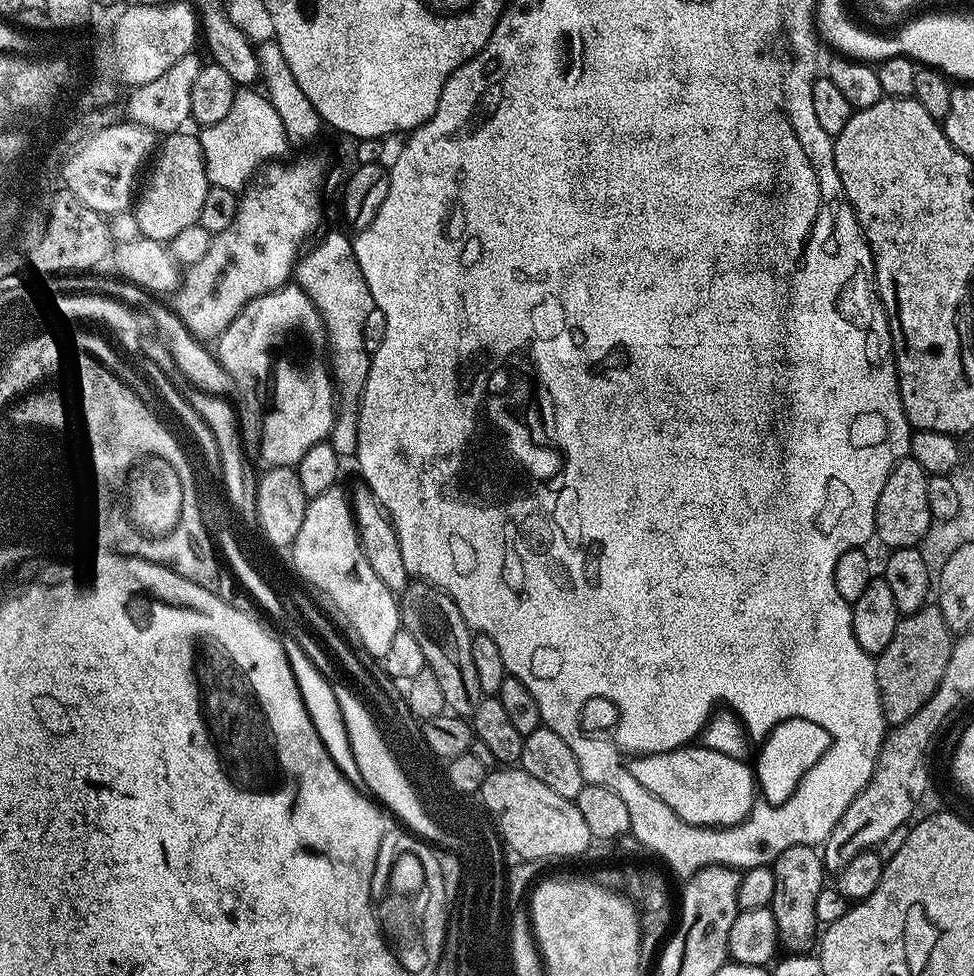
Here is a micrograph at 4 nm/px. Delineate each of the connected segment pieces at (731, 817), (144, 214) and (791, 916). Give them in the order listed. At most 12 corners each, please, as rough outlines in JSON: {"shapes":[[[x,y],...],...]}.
{"shapes":[[[690,744],[628,772],[688,824],[732,827],[753,811],[746,762]],[[171,134],[134,213],[169,242],[199,221],[210,185],[199,139]],[[810,844],[776,857],[770,907],[789,953],[818,940],[826,877]]]}

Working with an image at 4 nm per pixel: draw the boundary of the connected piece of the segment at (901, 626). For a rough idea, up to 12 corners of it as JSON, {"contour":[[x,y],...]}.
{"contour":[[939,607],[896,623],[875,657],[885,725],[938,690],[953,633]]}

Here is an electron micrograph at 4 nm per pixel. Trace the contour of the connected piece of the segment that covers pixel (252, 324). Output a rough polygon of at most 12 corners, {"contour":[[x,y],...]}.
{"contour":[[291,287],[218,337],[245,457],[295,466],[329,439],[320,311]]}

